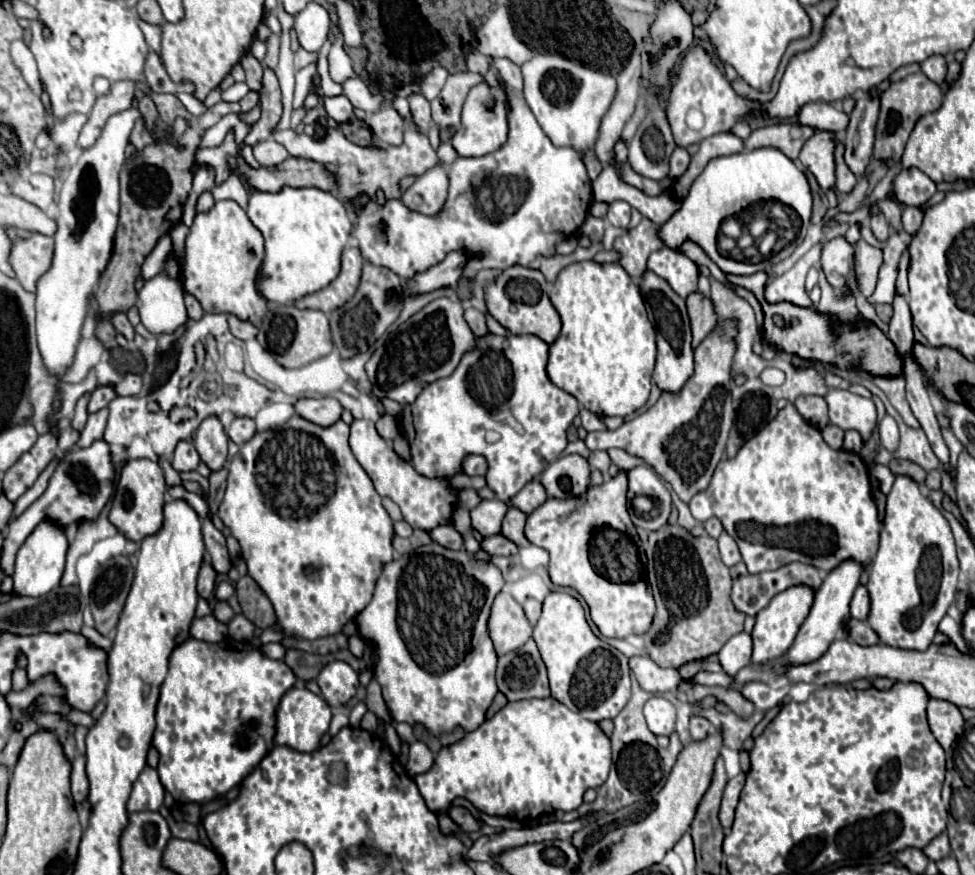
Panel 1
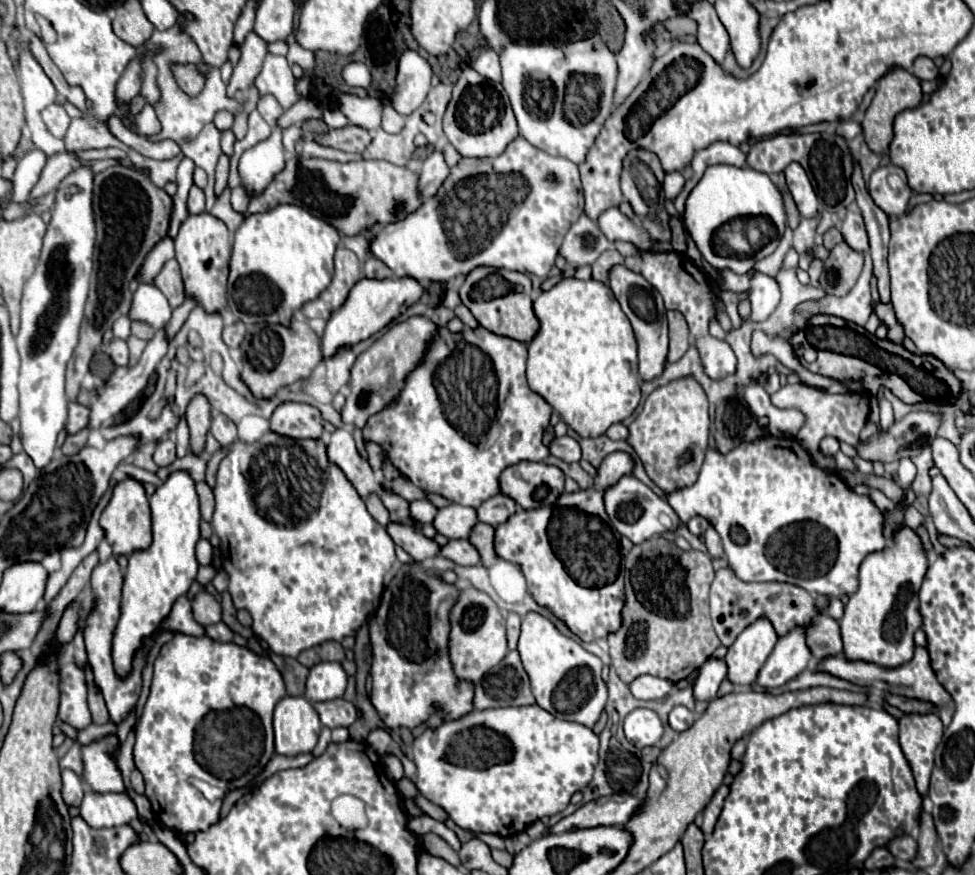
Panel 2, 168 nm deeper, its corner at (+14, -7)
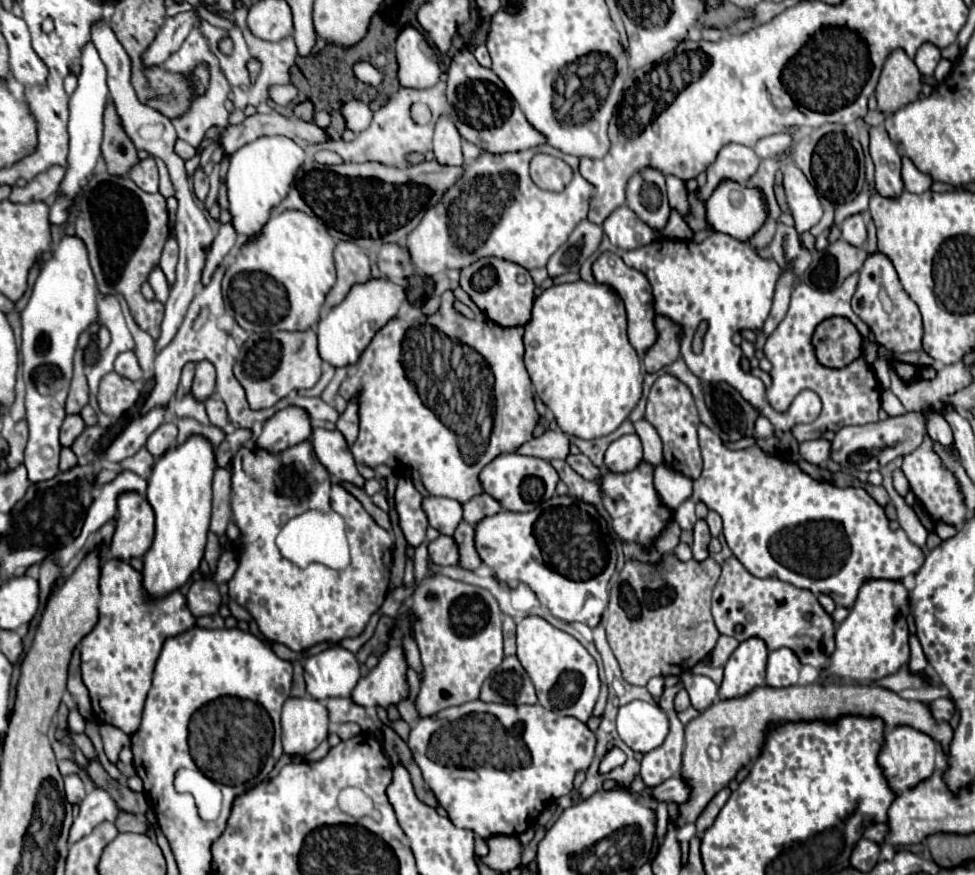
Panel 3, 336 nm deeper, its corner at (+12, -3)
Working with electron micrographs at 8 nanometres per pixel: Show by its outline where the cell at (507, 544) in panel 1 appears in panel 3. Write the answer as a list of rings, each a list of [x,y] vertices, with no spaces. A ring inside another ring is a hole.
[[[439,535],[429,543],[429,559],[437,565],[457,565],[459,563],[459,545],[453,537]]]

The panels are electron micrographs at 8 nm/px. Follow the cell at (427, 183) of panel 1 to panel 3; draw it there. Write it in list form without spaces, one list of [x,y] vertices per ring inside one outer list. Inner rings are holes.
[[[441,117],[435,125],[433,153],[435,153],[435,161],[439,165],[455,165],[455,167],[463,165],[461,135],[457,133],[455,125],[447,117]]]

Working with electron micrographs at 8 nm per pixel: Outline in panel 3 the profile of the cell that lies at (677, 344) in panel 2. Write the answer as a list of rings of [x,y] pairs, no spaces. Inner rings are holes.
[[[665,315],[655,317],[655,327],[657,327],[659,339],[647,351],[647,355],[643,359],[649,373],[659,371],[665,365],[671,365],[681,355],[679,353],[679,343],[681,343],[681,337],[683,337],[683,329],[675,321],[667,319]]]

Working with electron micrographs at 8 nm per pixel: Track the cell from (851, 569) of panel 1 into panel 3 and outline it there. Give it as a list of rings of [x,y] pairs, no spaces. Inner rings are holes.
[[[775,649],[769,653],[769,661],[767,661],[767,685],[769,687],[789,687],[795,685],[801,673],[801,663],[799,657],[787,649]]]

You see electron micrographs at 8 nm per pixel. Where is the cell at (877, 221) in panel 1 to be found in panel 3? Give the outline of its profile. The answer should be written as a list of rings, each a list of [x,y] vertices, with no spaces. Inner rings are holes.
[[[851,215],[841,223],[841,233],[843,239],[855,247],[865,247],[867,241],[867,227],[865,227],[865,219],[863,215]]]

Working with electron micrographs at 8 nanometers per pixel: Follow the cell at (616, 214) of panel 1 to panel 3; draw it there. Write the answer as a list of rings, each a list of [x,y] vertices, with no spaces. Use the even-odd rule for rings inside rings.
[[[617,207],[605,221],[603,221],[603,231],[609,237],[613,245],[617,245],[623,251],[637,249],[643,245],[649,245],[657,239],[657,233],[643,223],[635,211],[629,207]]]

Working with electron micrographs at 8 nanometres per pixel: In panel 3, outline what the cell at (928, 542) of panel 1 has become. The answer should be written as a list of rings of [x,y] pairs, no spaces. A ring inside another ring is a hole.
[[[867,579],[859,589],[859,597],[851,607],[845,621],[839,623],[835,633],[835,653],[831,663],[821,669],[821,679],[853,679],[877,681],[885,675],[897,673],[909,661],[909,627],[907,615],[911,613],[909,591],[903,581]]]

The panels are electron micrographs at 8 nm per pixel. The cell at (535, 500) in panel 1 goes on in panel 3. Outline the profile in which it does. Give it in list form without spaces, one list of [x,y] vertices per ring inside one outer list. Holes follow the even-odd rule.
[[[483,493],[483,495],[477,495],[463,505],[463,519],[471,525],[477,525],[485,517],[495,515],[499,511],[501,511],[501,503],[497,499],[493,499],[491,495]]]

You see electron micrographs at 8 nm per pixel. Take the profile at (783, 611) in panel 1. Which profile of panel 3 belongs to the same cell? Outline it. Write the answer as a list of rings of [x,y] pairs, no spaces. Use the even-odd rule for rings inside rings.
[[[745,639],[733,651],[725,665],[725,677],[719,687],[721,699],[741,697],[755,687],[765,685],[765,663],[767,663],[767,645],[763,639]]]

